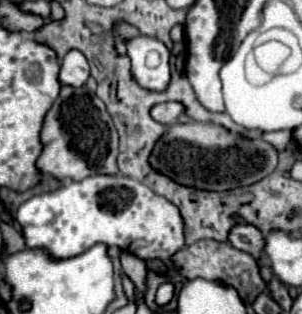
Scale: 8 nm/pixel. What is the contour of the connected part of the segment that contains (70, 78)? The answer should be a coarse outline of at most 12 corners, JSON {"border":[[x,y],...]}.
{"border":[[79,50],[61,60],[59,80],[83,86],[89,78],[89,62]]}

